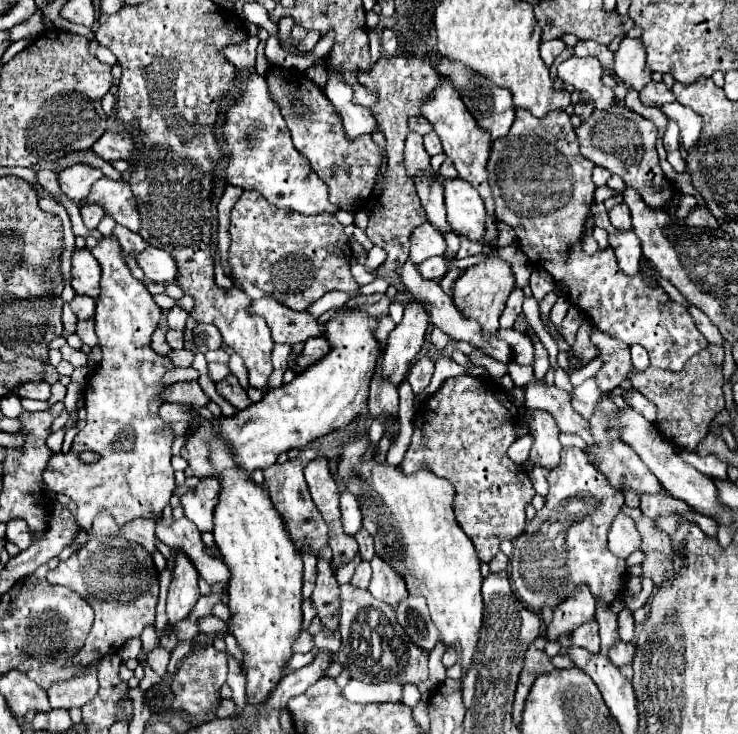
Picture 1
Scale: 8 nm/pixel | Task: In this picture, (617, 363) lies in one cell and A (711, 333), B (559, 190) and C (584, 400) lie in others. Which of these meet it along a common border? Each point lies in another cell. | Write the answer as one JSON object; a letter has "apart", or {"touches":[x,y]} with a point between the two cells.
{"A":"apart","B":{"touches":[611,335]},"C":{"touches":[597,385]}}

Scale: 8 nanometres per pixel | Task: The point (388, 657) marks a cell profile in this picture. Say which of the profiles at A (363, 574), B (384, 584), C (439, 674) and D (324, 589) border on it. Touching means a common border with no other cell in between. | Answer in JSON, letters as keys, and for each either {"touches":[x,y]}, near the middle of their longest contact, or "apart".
{"A":{"touches":[358,587]},"B":{"touches":[380,600]},"C":{"touches":[427,666]},"D":{"touches":[340,606]}}

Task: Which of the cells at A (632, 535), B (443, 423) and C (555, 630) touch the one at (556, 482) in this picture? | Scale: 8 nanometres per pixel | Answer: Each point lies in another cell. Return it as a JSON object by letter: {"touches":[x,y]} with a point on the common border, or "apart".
{"A":{"touches":[607,540]},"B":{"touches":[522,533]},"C":{"touches":[574,589]}}

